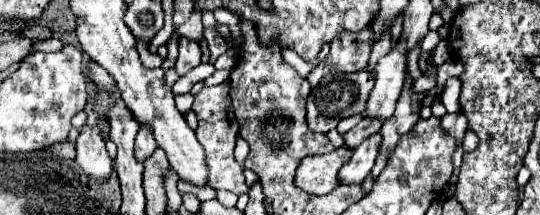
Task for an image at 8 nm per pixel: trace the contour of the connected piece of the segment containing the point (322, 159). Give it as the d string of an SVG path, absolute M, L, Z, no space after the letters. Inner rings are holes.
M342 145L326 155L306 157L296 171L296 185L310 195L326 195L340 185L338 171L352 157L352 149Z

